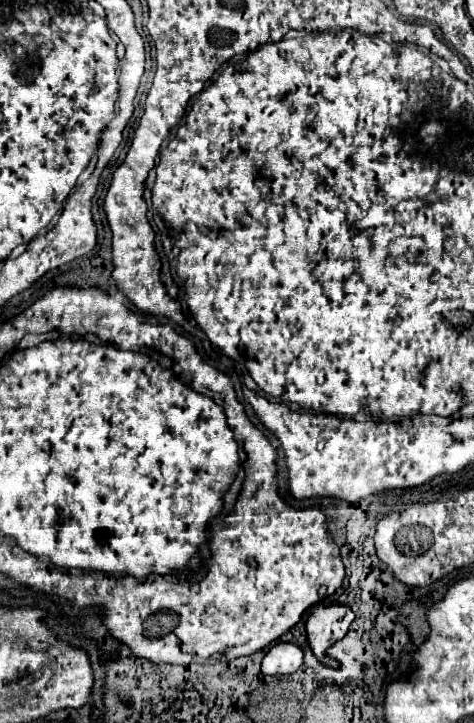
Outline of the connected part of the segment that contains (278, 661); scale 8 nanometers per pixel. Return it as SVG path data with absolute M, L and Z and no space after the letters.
M291 643L273 645L261 663L263 675L291 675L303 665L303 651Z

